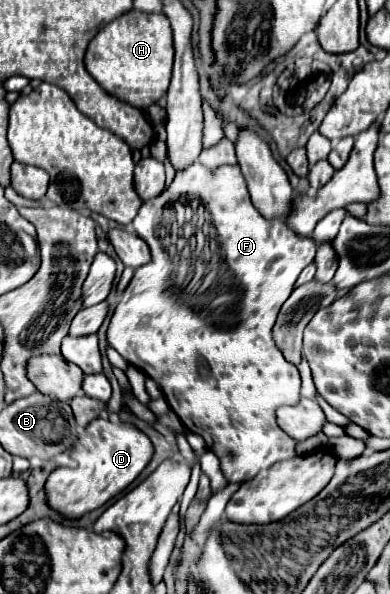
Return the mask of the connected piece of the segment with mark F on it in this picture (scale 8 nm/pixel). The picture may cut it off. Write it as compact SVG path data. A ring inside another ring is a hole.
M193 163L175 175L169 189L141 205L133 219L133 227L149 245L153 259L149 265L135 271L129 287L121 295L107 329L109 345L127 363L139 367L159 383L169 407L177 413L181 423L189 431L201 435L207 449L219 457L221 471L229 483L249 481L273 463L291 459L295 443L281 431L275 411L281 405L297 403L301 379L297 367L287 363L283 353L275 347L271 329L281 305L293 291L295 279L313 261L317 251L315 243L309 237L295 235L285 221L267 221L261 217L251 203L239 165L225 165L217 171L209 171ZM233 309L237 325L225 327L229 325L225 317L231 315Z

